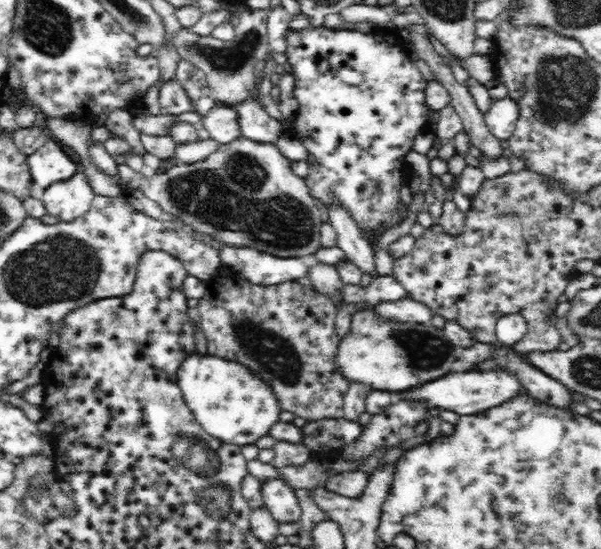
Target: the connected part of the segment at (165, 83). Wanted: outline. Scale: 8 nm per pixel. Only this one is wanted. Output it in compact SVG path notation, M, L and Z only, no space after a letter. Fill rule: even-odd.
M173 76L171 80L162 80L157 88L157 102L163 114L183 114L196 112L195 104L183 85Z

